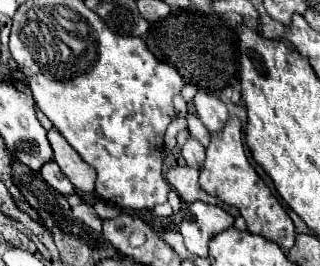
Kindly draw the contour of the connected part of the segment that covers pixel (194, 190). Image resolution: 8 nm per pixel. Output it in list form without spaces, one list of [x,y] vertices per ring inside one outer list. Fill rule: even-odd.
[[[172,167],[166,173],[166,181],[178,191],[180,199],[184,203],[192,203],[192,201],[204,201],[204,203],[212,203],[216,201],[214,197],[210,197],[208,193],[204,193],[198,185],[198,171],[192,167]]]

